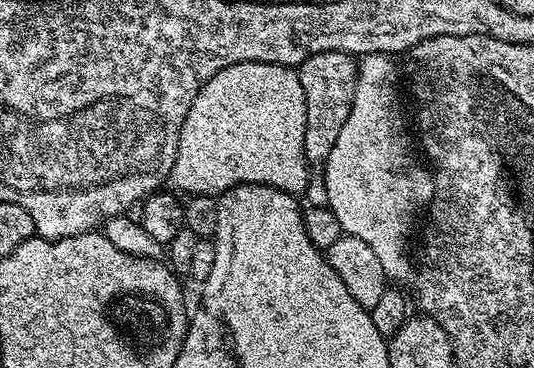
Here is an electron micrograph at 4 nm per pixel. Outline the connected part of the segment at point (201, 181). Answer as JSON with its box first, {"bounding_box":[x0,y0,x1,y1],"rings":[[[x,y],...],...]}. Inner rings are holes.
{"bounding_box":[168,63,328,208],"rings":[[[236,63],[232,67],[224,67],[224,71],[212,75],[212,79],[200,87],[180,127],[178,150],[168,178],[169,184],[174,184],[171,186],[175,190],[186,195],[221,195],[233,185],[271,185],[295,195],[301,195],[306,189],[305,204],[312,208],[324,208],[328,206],[325,176],[318,175],[310,181],[310,173],[306,170],[305,122],[304,87],[300,87],[297,72],[291,66]]]}

